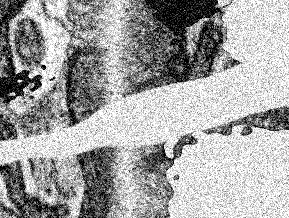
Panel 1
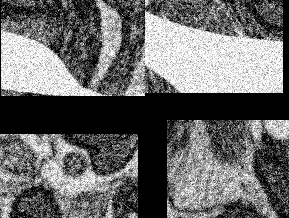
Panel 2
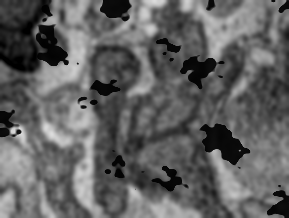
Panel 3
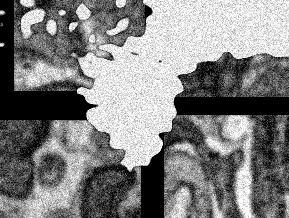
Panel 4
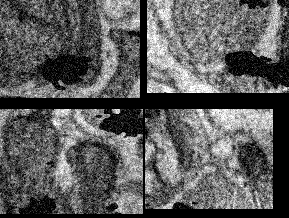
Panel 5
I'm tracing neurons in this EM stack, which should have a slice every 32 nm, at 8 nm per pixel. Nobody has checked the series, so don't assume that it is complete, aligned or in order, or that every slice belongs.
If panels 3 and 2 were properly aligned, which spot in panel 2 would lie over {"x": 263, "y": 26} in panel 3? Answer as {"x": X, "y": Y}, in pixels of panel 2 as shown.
{"x": 176, "y": 203}

